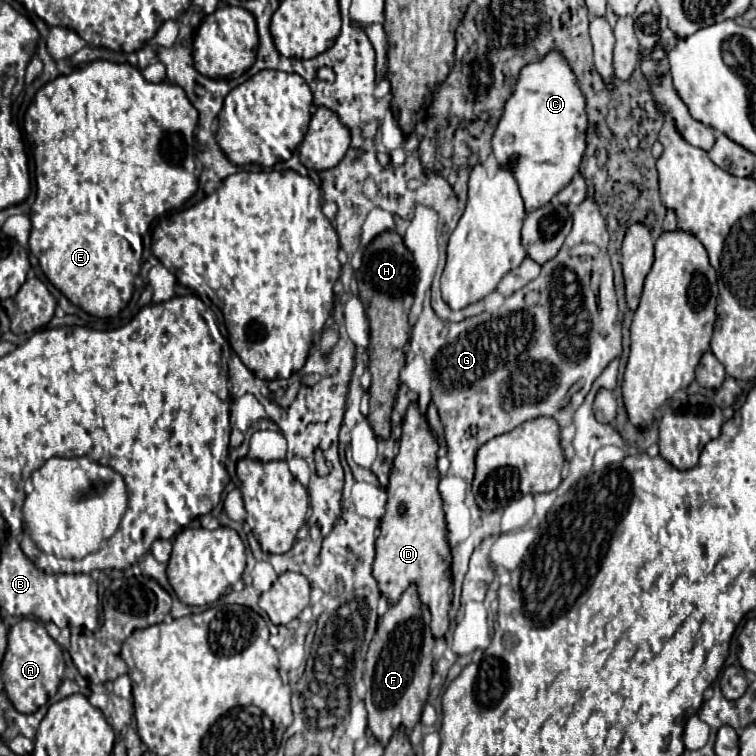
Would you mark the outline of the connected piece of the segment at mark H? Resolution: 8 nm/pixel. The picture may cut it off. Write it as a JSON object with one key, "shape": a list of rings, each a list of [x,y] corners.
{"shape":[[[386,231],[378,235],[364,251],[362,267],[356,271],[358,281],[358,297],[366,307],[366,315],[370,319],[370,373],[372,373],[372,385],[370,385],[370,413],[368,421],[374,429],[374,433],[380,439],[390,437],[390,415],[396,401],[396,393],[400,387],[400,369],[404,367],[406,355],[404,345],[410,339],[410,307],[414,301],[412,289],[416,287],[416,267],[412,253],[404,245],[402,237],[396,231]]]}

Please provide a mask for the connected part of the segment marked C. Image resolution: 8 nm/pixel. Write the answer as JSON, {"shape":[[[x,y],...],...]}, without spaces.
{"shape":[[[546,53],[546,57],[522,67],[492,137],[492,149],[500,165],[508,165],[510,157],[518,155],[512,171],[528,213],[546,205],[578,173],[586,151],[586,133],[586,99],[566,57]]]}

